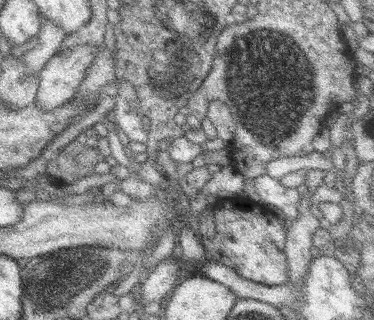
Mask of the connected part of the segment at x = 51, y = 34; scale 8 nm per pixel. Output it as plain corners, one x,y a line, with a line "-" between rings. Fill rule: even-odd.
47,20
36,37
38,37
38,43
22,56
23,63
33,73
38,73
44,67
44,64
60,51
59,47
64,41
66,33
59,29
54,21

